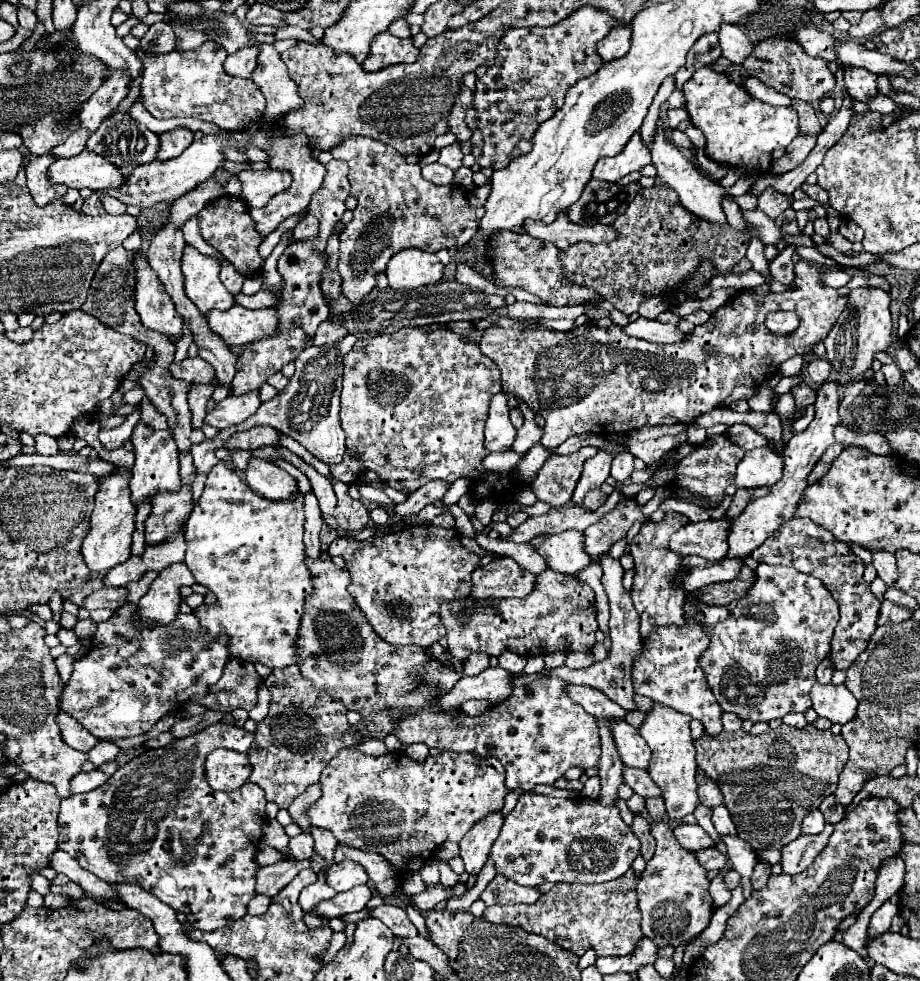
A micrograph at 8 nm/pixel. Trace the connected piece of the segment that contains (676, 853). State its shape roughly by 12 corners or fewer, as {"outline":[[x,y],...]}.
{"outline":[[666,822],[636,886],[658,948],[712,918],[710,880]]}

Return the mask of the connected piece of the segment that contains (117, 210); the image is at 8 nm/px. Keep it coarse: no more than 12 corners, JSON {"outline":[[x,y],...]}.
{"outline":[[98,194],[108,214],[124,214],[126,206],[108,194]]}

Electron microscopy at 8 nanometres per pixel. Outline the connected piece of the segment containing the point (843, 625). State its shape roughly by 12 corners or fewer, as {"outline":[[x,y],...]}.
{"outline":[[812,520],[784,522],[752,554],[816,576],[840,604],[832,662],[866,650],[880,600],[862,560]]}

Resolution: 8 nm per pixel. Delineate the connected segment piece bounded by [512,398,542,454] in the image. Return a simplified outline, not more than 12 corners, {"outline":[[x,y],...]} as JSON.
{"outline":[[520,398],[524,426],[512,450],[522,454],[542,438],[542,428],[534,422],[534,412]]}

